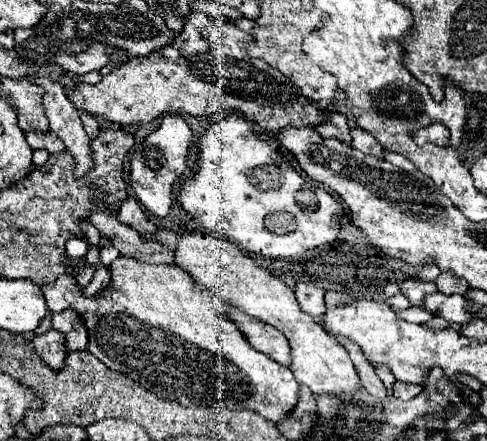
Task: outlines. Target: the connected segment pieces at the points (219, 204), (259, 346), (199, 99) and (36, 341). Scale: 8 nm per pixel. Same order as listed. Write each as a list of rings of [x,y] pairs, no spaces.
[[[230,116],[218,124],[212,124],[198,142],[198,172],[194,178],[186,180],[176,202],[184,208],[200,226],[210,228],[214,234],[238,242],[244,250],[264,256],[264,258],[294,258],[304,250],[318,248],[336,240],[340,230],[342,206],[330,196],[320,184],[296,172],[290,162],[282,158],[278,150],[272,150],[264,140],[260,140],[248,122],[240,116]]]
[[[228,306],[228,312],[256,350],[268,354],[272,360],[280,362],[282,366],[290,366],[292,362],[290,346],[280,330],[272,328],[270,324],[264,324],[262,320],[252,320],[250,316],[244,316],[244,312],[240,312],[238,308]]]
[[[196,12],[196,14],[188,16],[188,24],[184,24],[182,34],[174,40],[172,46],[160,48],[160,50],[152,52],[152,56],[148,56],[148,58],[140,58],[140,56],[130,58],[128,62],[114,68],[110,74],[102,76],[102,80],[94,86],[82,82],[72,88],[66,88],[66,96],[72,100],[72,104],[78,110],[88,112],[92,116],[102,116],[104,120],[122,124],[122,126],[146,124],[164,112],[210,116],[210,114],[216,114],[218,110],[236,112],[236,114],[244,112],[244,116],[248,120],[256,122],[258,126],[262,126],[264,130],[270,130],[270,132],[278,132],[286,126],[298,126],[298,128],[300,126],[318,126],[324,120],[324,112],[316,110],[302,96],[294,98],[294,88],[288,84],[288,80],[284,76],[280,76],[280,72],[276,72],[262,60],[244,56],[244,44],[248,44],[248,40],[250,40],[250,34],[246,34],[230,24],[214,26],[206,14]]]
[[[48,330],[44,334],[34,334],[32,344],[38,352],[38,356],[54,370],[60,370],[64,366],[64,356],[68,354],[64,348],[64,336],[60,336],[60,332],[56,330]]]

